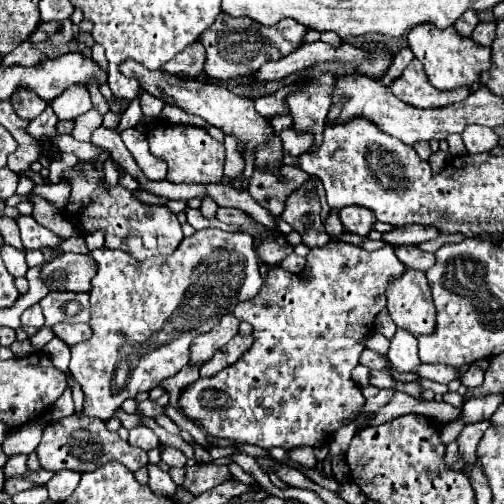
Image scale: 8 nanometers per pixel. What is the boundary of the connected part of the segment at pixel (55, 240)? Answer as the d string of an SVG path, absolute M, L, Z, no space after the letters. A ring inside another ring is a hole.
M19 216L15 219L20 230L22 243L26 249L56 248L61 244L58 236L39 225L32 216Z

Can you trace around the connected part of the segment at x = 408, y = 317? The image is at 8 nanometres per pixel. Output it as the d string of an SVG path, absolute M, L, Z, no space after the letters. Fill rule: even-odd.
M405 270L387 284L385 296L389 314L399 328L409 330L413 336L435 330L435 306L425 272Z

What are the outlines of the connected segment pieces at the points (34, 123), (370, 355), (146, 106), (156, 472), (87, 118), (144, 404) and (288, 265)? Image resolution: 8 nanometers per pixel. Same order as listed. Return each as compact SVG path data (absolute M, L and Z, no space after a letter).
M47 106L41 116L33 118L33 120L27 124L25 132L27 132L29 136L37 138L37 140L49 140L49 138L53 138L53 136L57 134L57 128L55 128L55 126L57 126L57 116L55 116L53 110Z
M365 350L363 354L361 354L361 360L359 360L359 364L363 364L363 366L367 366L367 368L385 368L387 364L385 364L385 358L381 356L381 354L377 354L377 352L373 352L373 350Z
M143 92L143 94L139 96L139 102L141 102L141 110L143 110L145 116L159 116L161 106L163 106L163 102L161 102L159 98Z
M151 464L147 466L147 470L149 470L149 488L155 494L161 494L161 496L171 498L175 494L175 490L177 490L177 486L171 480L171 476L167 472L159 470L159 466L151 466Z
M91 108L89 112L85 112L83 116L77 118L77 124L75 124L75 130L71 136L79 142L89 142L91 132L101 126L101 120L103 120L103 116L95 108Z
M144 400L137 404L137 408L143 413L143 415L148 417L156 417L164 414L164 407L157 405L149 400Z
M295 252L291 256L287 256L279 266L283 266L285 272L291 272L291 274L301 274L305 270L305 258L297 256Z

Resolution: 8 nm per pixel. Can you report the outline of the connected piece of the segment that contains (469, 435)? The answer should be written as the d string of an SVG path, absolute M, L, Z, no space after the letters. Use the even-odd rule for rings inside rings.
M485 420L485 422L477 422L477 424L467 424L467 426L461 430L461 434L459 434L459 438L457 438L457 444L459 444L459 454L461 454L461 458L465 460L467 466L475 462L475 458L477 458L477 456L475 456L477 444L479 444L483 432L485 432L489 426L491 426L491 422Z

